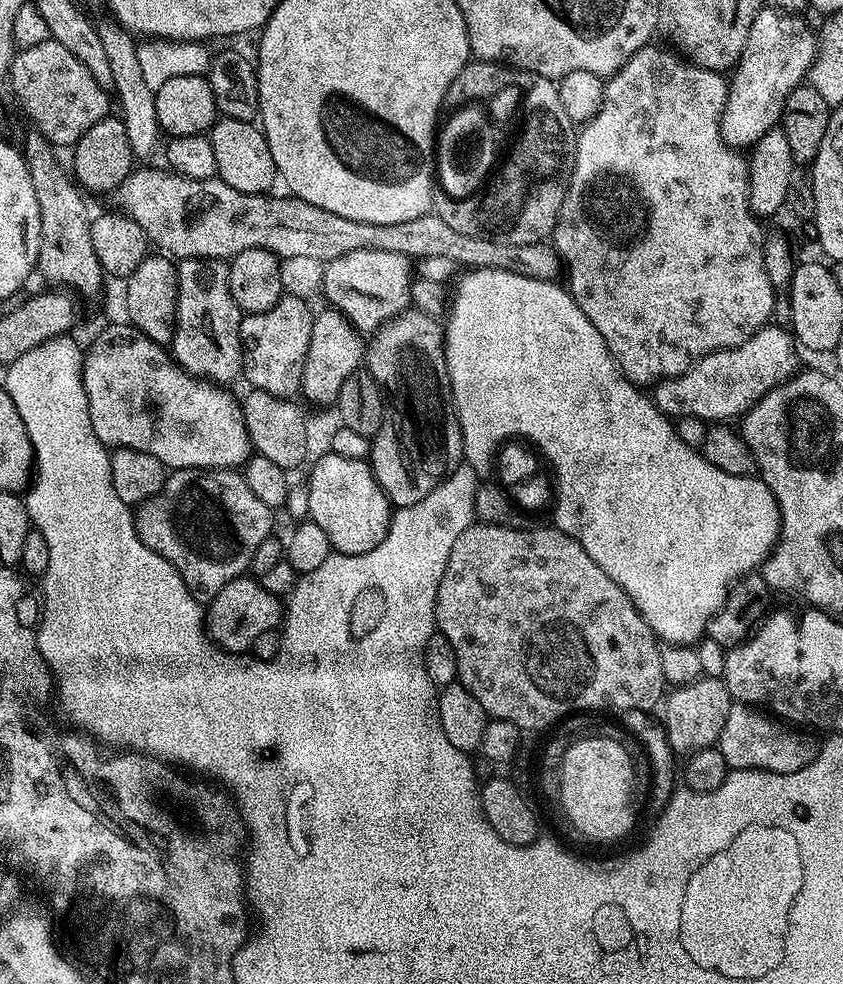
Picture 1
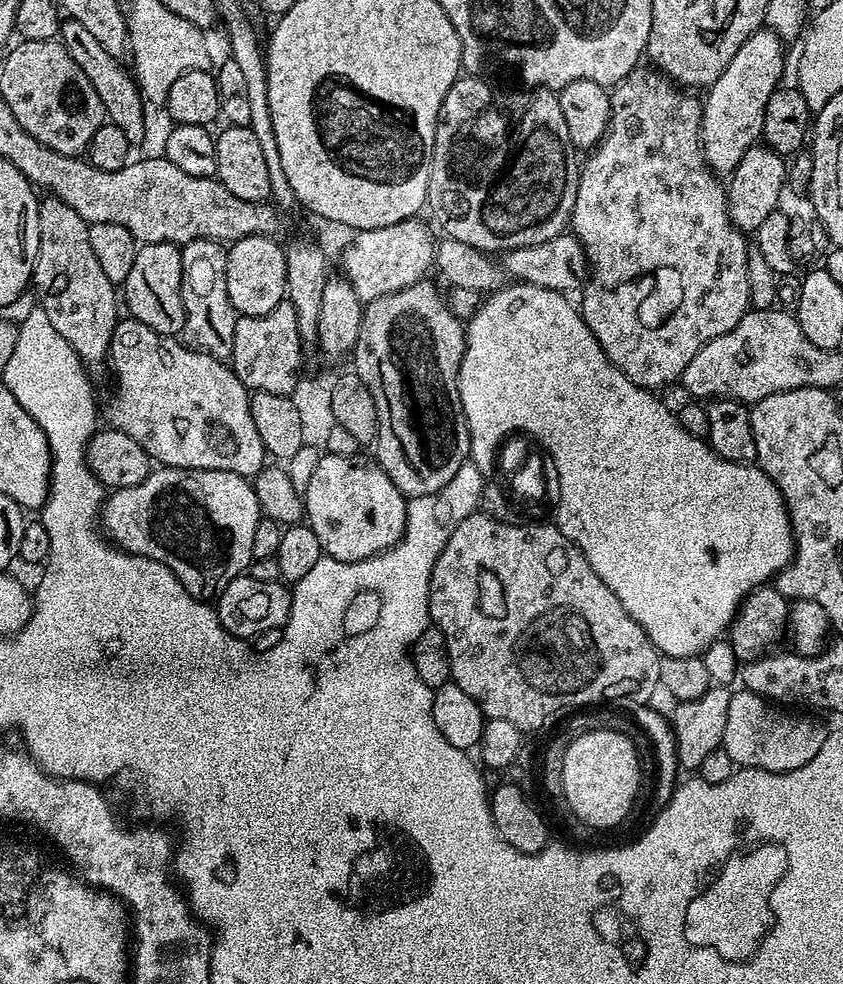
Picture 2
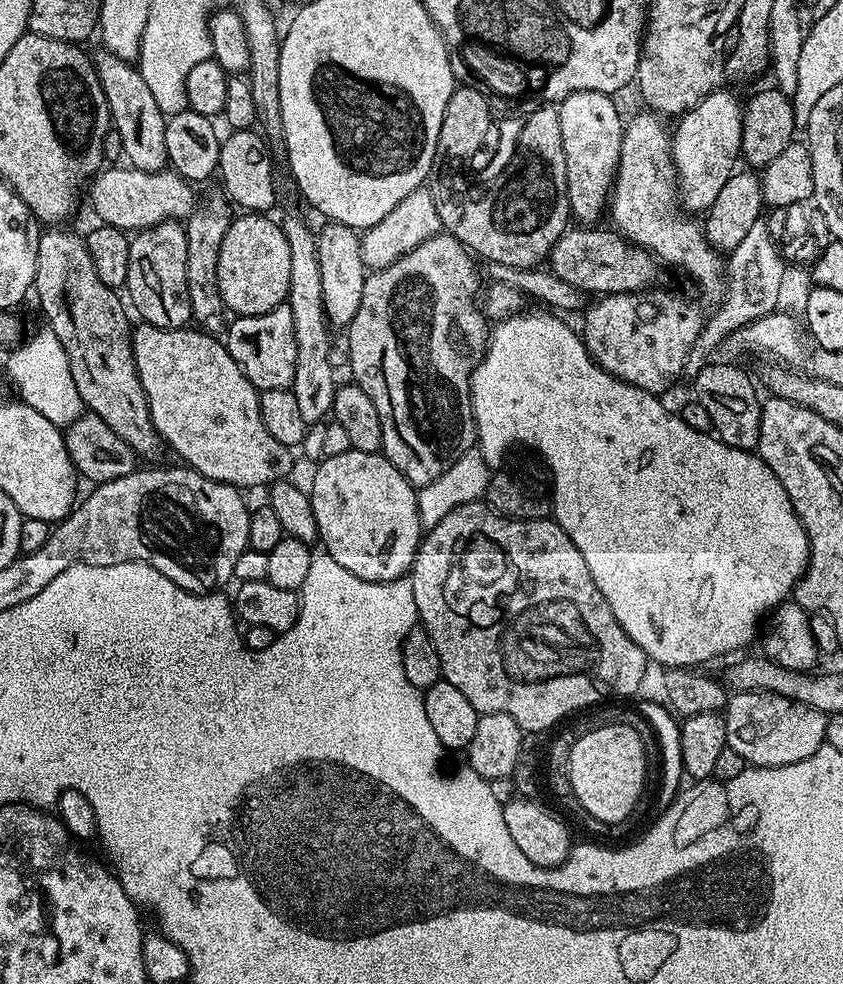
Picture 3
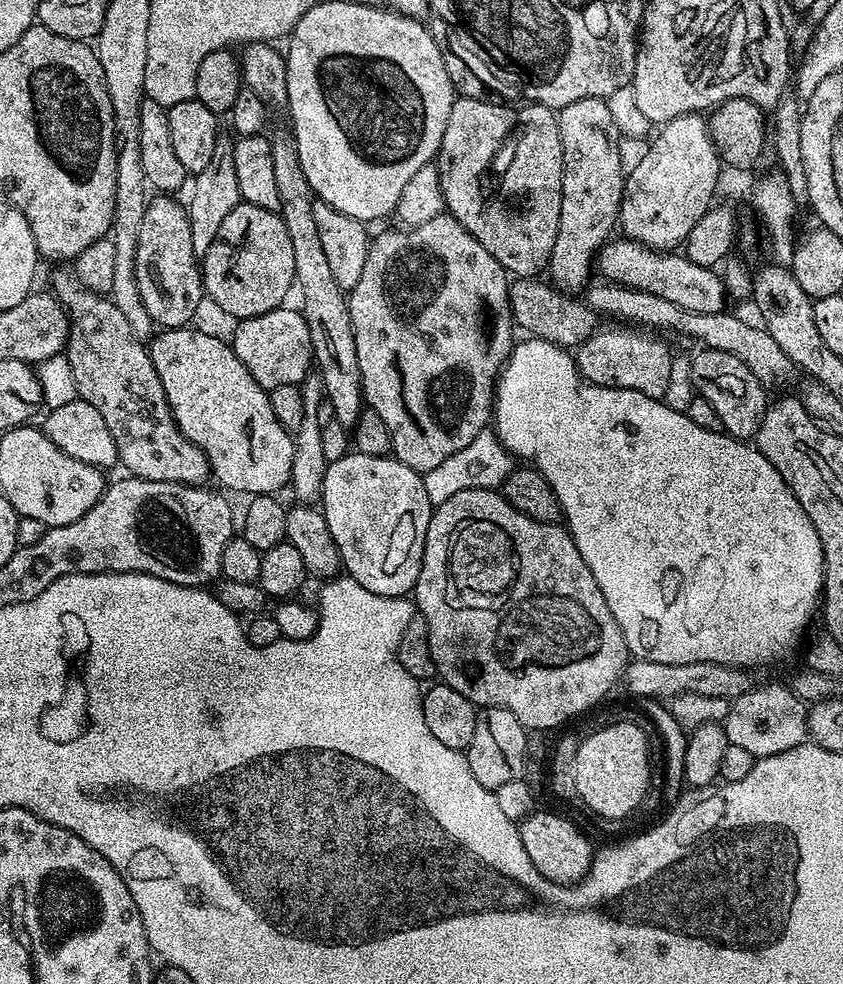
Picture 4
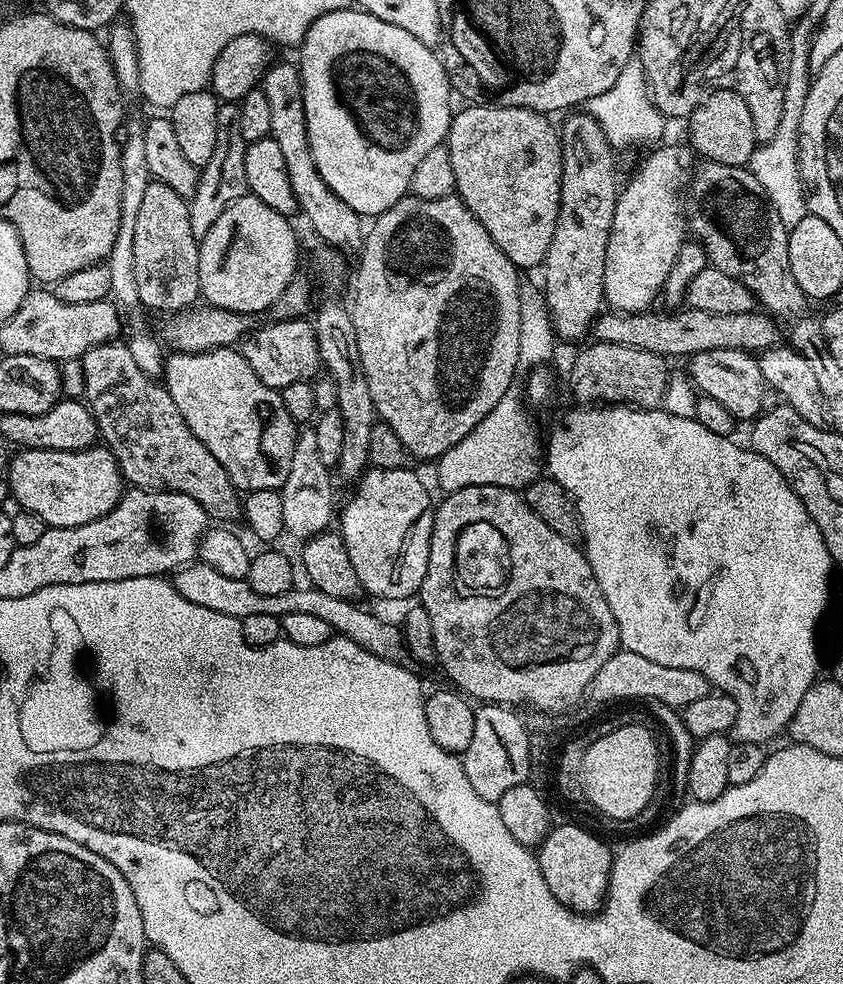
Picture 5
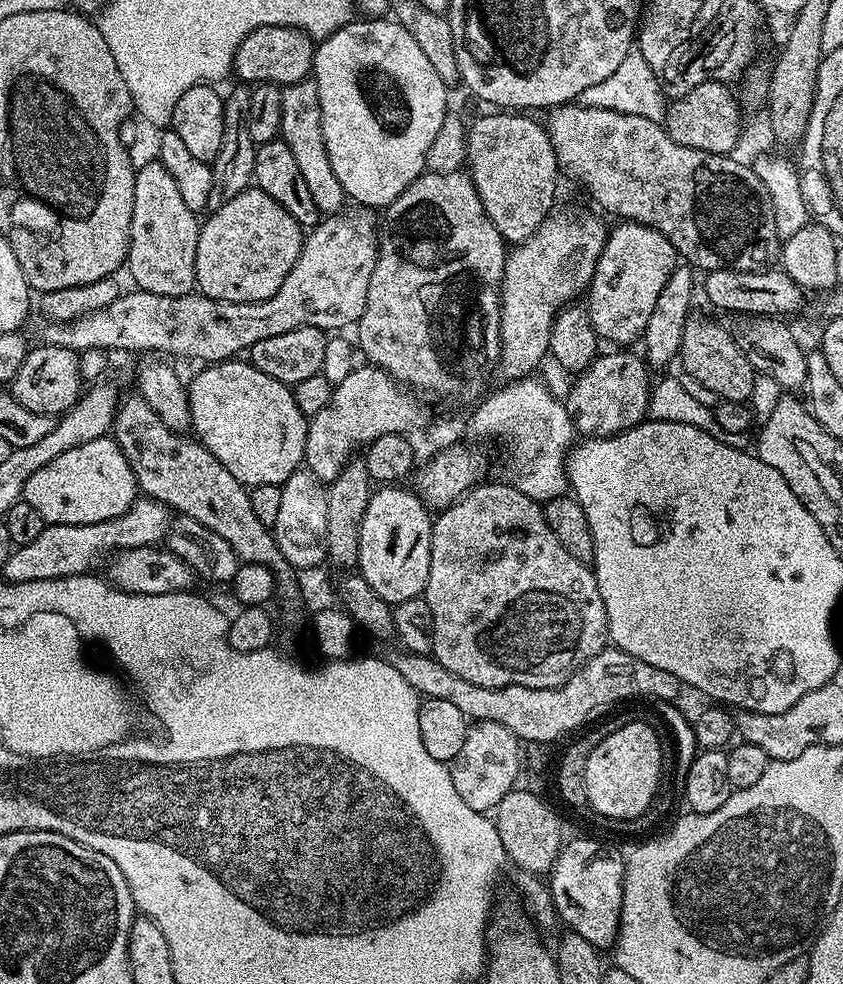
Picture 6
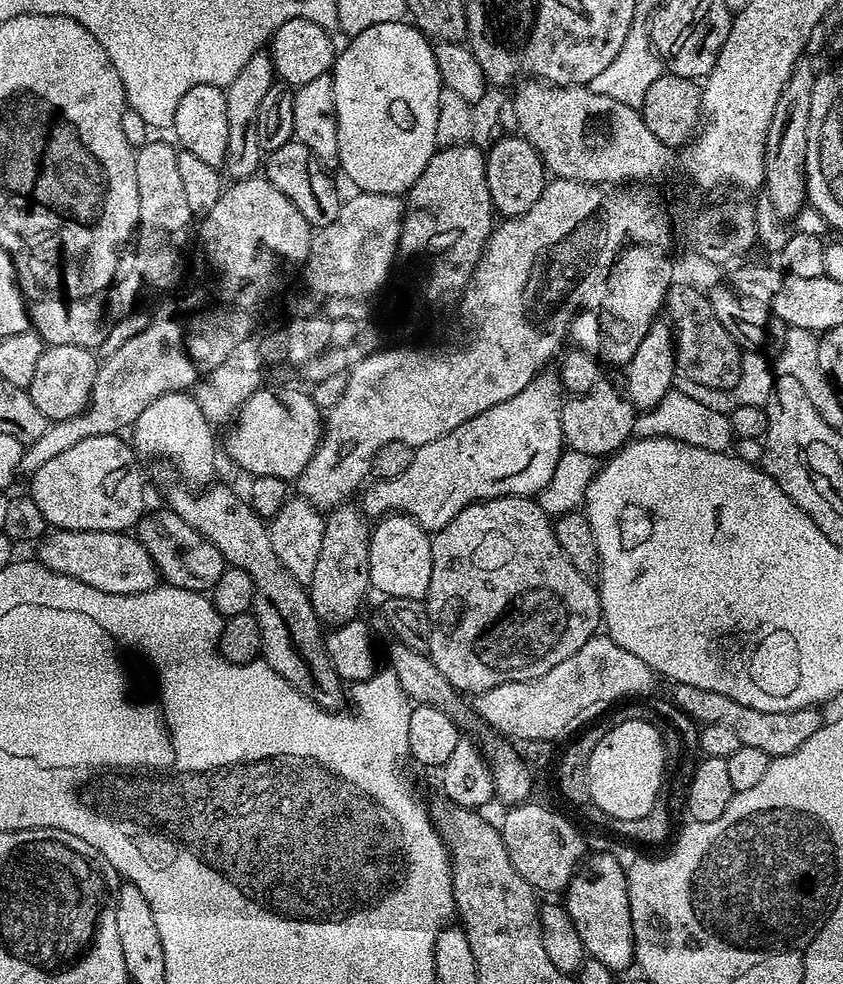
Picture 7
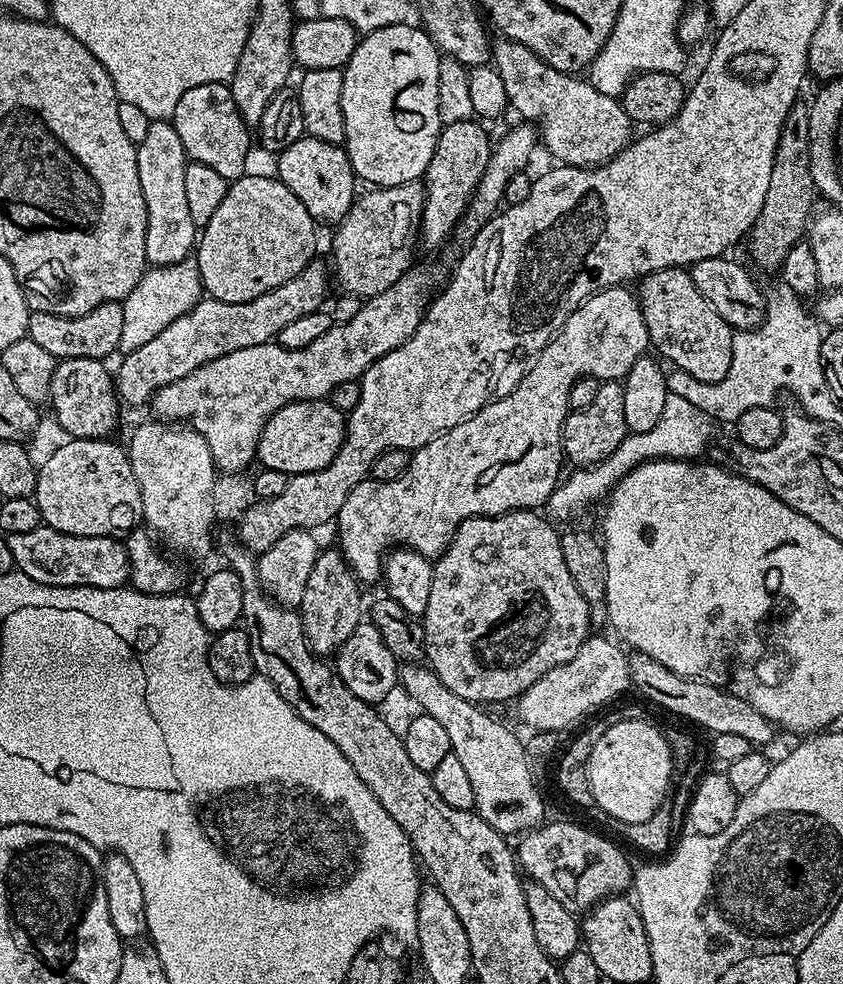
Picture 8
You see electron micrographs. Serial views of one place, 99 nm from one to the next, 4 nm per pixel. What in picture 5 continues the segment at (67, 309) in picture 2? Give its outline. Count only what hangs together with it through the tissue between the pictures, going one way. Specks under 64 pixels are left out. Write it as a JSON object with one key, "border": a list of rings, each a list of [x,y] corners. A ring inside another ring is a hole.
{"border":[[[113,342],[99,344],[91,348],[82,358],[84,368],[84,395],[92,417],[96,420],[98,436],[109,450],[120,467],[120,475],[129,485],[156,490],[163,486],[169,492],[181,492],[194,502],[204,507],[205,512],[216,516],[232,516],[238,512],[238,495],[232,479],[226,474],[222,462],[206,450],[206,446],[186,426],[182,414],[178,414],[178,406],[174,406],[174,398],[170,398],[168,389],[159,379],[147,376],[134,362],[127,343]]]}

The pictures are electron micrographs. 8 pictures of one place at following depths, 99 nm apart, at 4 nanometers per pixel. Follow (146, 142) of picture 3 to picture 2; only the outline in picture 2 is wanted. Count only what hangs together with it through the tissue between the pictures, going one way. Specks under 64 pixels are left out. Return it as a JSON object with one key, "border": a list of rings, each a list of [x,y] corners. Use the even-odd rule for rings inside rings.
{"border":[[[70,18],[61,23],[60,40],[64,49],[70,54],[70,58],[74,58],[74,62],[78,62],[78,66],[82,66],[82,74],[86,74],[86,78],[90,78],[94,90],[98,90],[98,98],[102,98],[105,117],[111,124],[118,126],[131,142],[142,139],[146,101],[140,94],[140,85],[136,83],[135,75],[127,67],[124,69],[125,65],[108,54],[106,46],[102,46],[102,42],[98,42],[98,38],[95,38],[94,34],[86,29],[86,26],[82,26],[74,19]]]}

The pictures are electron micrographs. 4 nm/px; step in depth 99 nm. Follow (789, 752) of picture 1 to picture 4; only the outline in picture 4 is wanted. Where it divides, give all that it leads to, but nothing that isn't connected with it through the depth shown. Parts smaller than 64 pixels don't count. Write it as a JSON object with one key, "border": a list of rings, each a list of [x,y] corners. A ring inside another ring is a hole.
{"border":[[[787,683],[768,684],[765,688],[757,686],[746,695],[738,697],[731,705],[723,722],[724,732],[728,735],[729,744],[743,746],[757,758],[773,756],[794,750],[809,739],[808,714],[805,701],[798,699]]]}

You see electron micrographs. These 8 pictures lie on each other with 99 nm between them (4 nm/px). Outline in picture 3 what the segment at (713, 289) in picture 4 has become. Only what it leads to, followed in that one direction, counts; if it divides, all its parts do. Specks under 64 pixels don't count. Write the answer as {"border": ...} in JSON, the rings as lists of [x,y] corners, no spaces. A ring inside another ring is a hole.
{"border":[[[569,227],[550,253],[550,269],[558,278],[587,294],[640,294],[655,285],[652,283],[656,280],[658,264],[652,253],[629,244],[618,232],[607,227],[576,227],[580,228]]]}

